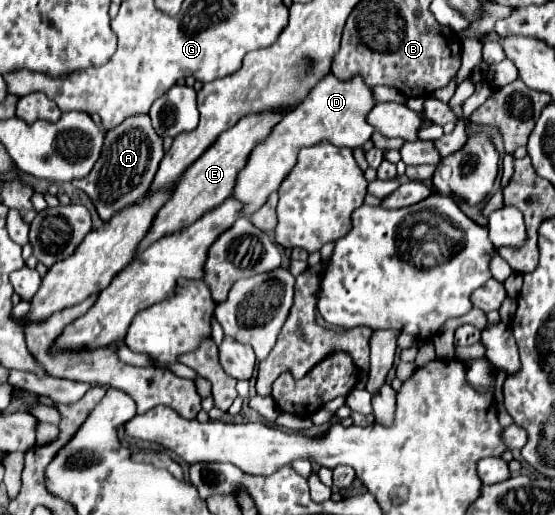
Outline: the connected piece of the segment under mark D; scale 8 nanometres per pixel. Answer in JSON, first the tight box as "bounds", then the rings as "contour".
{"bounds":[233,75,377,217],"contour":[[[335,75],[323,77],[307,95],[307,99],[293,111],[289,111],[281,123],[271,131],[271,135],[255,147],[255,153],[251,153],[251,161],[247,161],[247,167],[239,173],[233,197],[241,199],[243,213],[249,217],[253,215],[271,193],[279,189],[283,179],[291,173],[291,169],[297,163],[297,153],[301,147],[311,147],[323,139],[331,141],[339,147],[361,147],[369,137],[373,135],[373,125],[367,123],[367,115],[377,105],[377,99],[373,97],[371,87],[365,83],[363,75],[355,75],[347,81],[339,81]]]}

